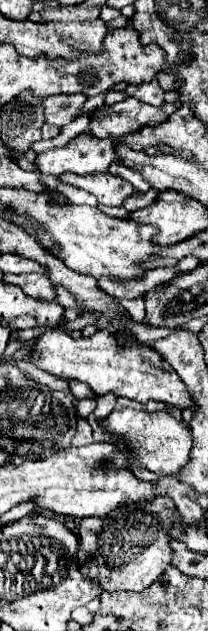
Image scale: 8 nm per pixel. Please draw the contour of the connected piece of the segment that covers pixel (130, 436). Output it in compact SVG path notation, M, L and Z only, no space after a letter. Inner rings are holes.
M133 409L113 411L107 419L103 419L103 431L111 435L111 443L115 451L107 459L103 459L97 469L103 471L119 471L119 469L149 469L157 475L175 475L189 461L191 451L191 431L183 421L173 419L169 413L145 413Z

